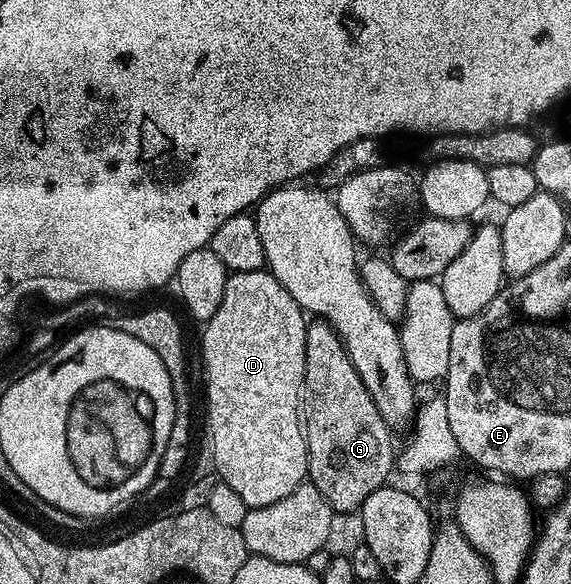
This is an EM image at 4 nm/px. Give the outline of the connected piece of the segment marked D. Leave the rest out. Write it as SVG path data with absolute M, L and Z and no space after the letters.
M264 268L253 272L231 272L227 275L225 296L221 296L221 308L213 312L213 316L202 327L203 330L203 366L207 369L207 430L211 433L211 454L215 457L213 470L241 500L245 500L248 508L256 510L269 504L277 504L277 500L289 496L293 488L304 485L307 478L307 435L301 421L301 395L303 393L303 377L305 376L305 332L307 331L308 315L281 288L281 284L271 271Z

